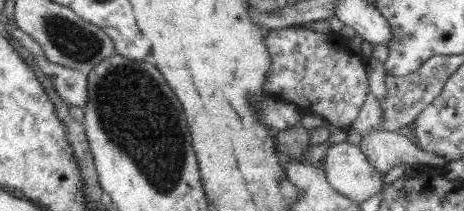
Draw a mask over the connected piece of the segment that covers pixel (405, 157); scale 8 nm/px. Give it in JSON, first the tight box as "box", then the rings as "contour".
{"box":[358,129,446,173],"contour":[[[371,129],[367,131],[367,133],[362,134],[362,139],[358,147],[364,154],[365,160],[370,162],[370,165],[375,170],[378,170],[378,172],[386,173],[388,170],[391,170],[393,166],[400,163],[425,164],[431,167],[443,167],[446,164],[446,161],[440,156],[417,147],[412,139],[410,139],[409,134],[407,132],[402,133],[402,131]]]}

